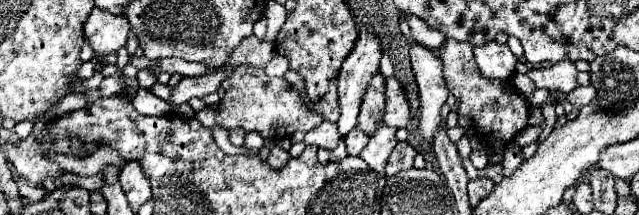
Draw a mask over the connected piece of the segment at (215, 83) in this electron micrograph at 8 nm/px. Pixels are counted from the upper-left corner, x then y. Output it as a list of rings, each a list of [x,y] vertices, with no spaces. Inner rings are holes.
[[[230,69],[210,73],[204,77],[184,77],[176,87],[172,87],[172,93],[170,93],[172,105],[182,105],[182,103],[188,103],[192,97],[202,97],[202,95],[218,91],[228,71]]]

